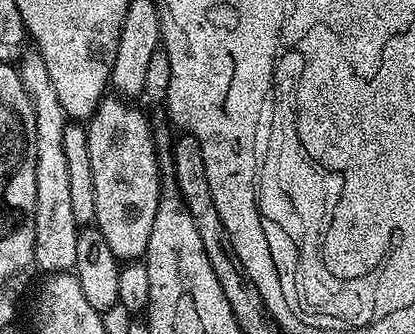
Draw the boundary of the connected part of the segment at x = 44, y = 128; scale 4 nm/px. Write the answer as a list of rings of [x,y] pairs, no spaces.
[[[36,49],[21,52],[16,63],[20,81],[24,85],[24,93],[34,106],[36,113],[36,229],[34,230],[34,265],[39,272],[70,273],[76,265],[76,241],[80,225],[72,213],[72,188],[68,182],[68,157],[64,153],[64,129],[68,116],[60,105],[60,97],[56,97],[56,88],[52,85],[52,77],[48,77],[48,65],[44,65],[44,57]]]

